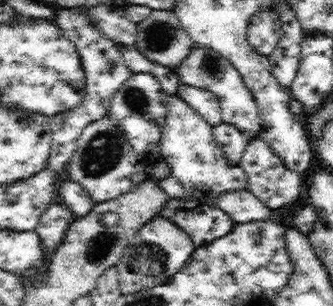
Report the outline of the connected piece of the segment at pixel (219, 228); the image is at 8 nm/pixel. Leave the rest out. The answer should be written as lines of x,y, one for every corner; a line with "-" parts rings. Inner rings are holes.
171,198
169,206
160,216
166,216
187,230
196,248
210,246
214,240
227,236
237,226
228,214
197,199

